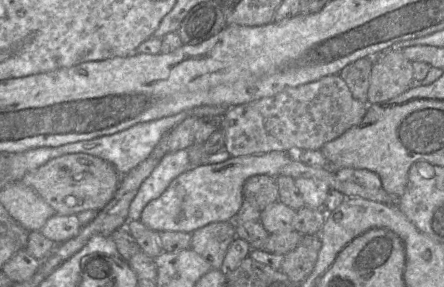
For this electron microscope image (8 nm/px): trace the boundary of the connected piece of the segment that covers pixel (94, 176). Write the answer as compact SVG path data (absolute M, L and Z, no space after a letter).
M72 153L49 160L26 173L20 182L32 188L57 215L77 215L86 210L101 211L115 196L122 176L109 162L89 154Z

